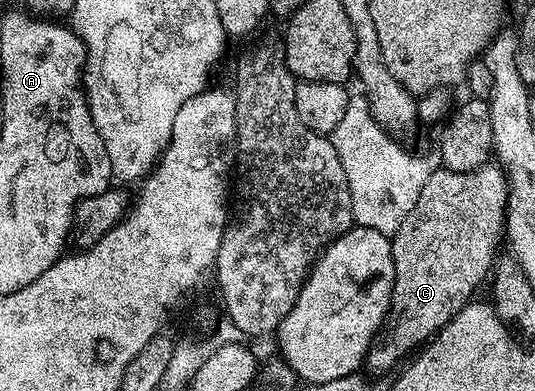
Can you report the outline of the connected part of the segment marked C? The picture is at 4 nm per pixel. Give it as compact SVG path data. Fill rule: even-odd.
M489 162L481 166L480 168L474 169L473 172L449 172L447 170L439 170L440 172L433 171L431 175L428 177L428 181L426 182L426 186L422 186L422 194L418 194L418 202L414 202L414 210L410 210L410 214L406 214L406 222L402 222L402 226L398 226L398 230L396 233L391 236L391 242L392 242L392 257L394 258L394 290L392 291L392 306L388 309L388 319L386 321L386 330L381 331L379 335L377 335L376 339L373 340L372 345L368 348L368 354L366 357L366 368L369 373L372 374L386 374L384 372L388 371L390 368L394 367L396 363L399 362L399 360L407 361L409 359L408 352L415 353L417 349L419 349L421 346L428 343L429 340L432 339L433 336L436 335L436 333L441 332L442 329L445 328L445 326L450 323L450 321L457 316L465 307L470 303L470 301L473 299L472 296L476 292L476 287L479 286L480 283L487 281L490 276L490 271L492 270L494 266L494 261L497 259L498 251L496 252L496 247L499 246L500 240L501 244L502 241L505 239L506 236L506 224L505 224L505 218L508 214L508 178L506 175L506 172L503 167L499 163L496 162Z

